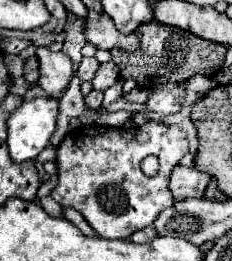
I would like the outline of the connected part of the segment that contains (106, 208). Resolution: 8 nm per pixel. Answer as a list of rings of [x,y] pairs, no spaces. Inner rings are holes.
[[[148,120],[140,128],[74,128],[58,146],[58,184],[52,190],[52,198],[60,206],[76,208],[100,238],[130,238],[138,228],[152,224],[162,210],[174,204],[168,182],[174,166],[186,152],[186,132],[176,124],[164,124],[160,120]],[[150,154],[160,162],[154,178],[148,178],[140,170],[140,162]]]

